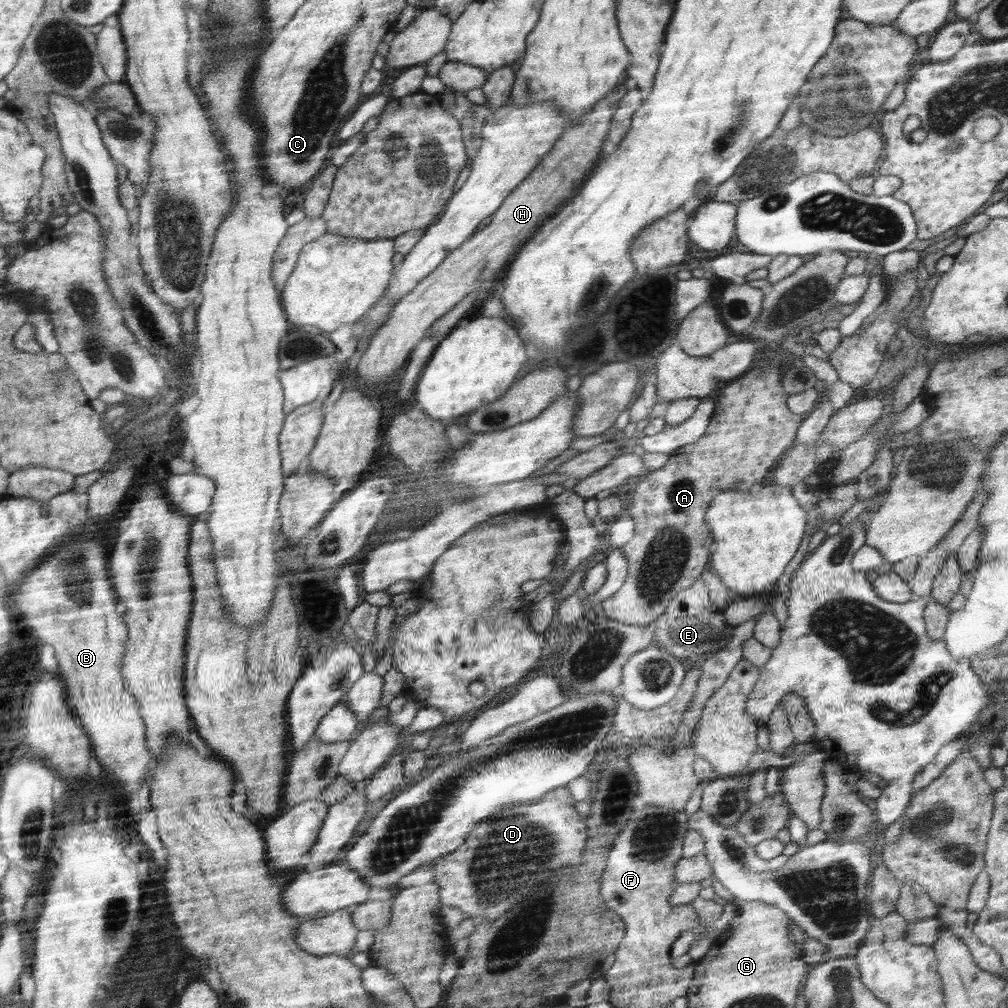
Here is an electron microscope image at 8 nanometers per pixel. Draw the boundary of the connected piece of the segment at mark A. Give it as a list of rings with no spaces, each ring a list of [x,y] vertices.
[[[775,357],[775,361],[765,361],[759,365],[759,367],[750,370],[748,374],[734,382],[722,387],[722,395],[715,402],[715,409],[710,419],[708,428],[696,442],[681,446],[679,449],[674,450],[669,455],[667,463],[658,470],[649,472],[646,475],[642,475],[639,479],[636,479],[637,487],[633,494],[633,499],[627,513],[631,516],[635,523],[635,535],[624,546],[620,547],[620,550],[626,555],[628,559],[628,574],[624,584],[615,592],[610,598],[602,601],[603,617],[607,621],[616,620],[628,625],[647,625],[654,623],[658,620],[663,611],[669,606],[672,599],[683,591],[685,588],[691,586],[696,579],[700,578],[704,572],[708,572],[708,568],[712,570],[712,552],[716,552],[716,542],[714,542],[714,534],[710,532],[708,528],[708,522],[706,522],[706,508],[710,506],[710,502],[714,500],[721,492],[728,490],[737,490],[738,492],[746,492],[752,490],[752,486],[760,487],[763,480],[768,480],[768,476],[772,476],[772,472],[779,466],[781,456],[783,456],[790,448],[795,447],[796,444],[800,444],[796,440],[796,434],[798,434],[798,427],[808,418],[808,416],[801,416],[801,414],[792,413],[787,407],[787,400],[790,398],[790,394],[784,390],[782,383],[782,367],[780,361]]]

